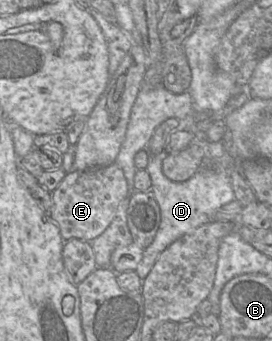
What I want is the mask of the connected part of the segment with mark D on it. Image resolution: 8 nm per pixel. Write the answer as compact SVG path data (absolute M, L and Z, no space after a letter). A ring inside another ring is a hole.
M164 154L150 155L149 163L145 168L152 180L151 190L160 206L161 223L153 242L144 249L144 256L136 269L142 280L150 273L160 254L173 242L201 225L214 221L215 212L235 200L230 172L233 167L238 167L238 163L233 156L205 161L201 168L184 182L174 182L164 174L163 156Z

